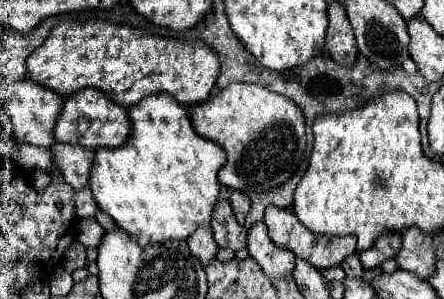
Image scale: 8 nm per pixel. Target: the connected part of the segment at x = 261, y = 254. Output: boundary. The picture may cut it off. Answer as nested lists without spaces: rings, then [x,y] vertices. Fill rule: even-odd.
[[[255,223],[255,227],[249,229],[247,249],[249,255],[259,263],[263,273],[271,279],[287,277],[295,269],[295,255],[289,249],[281,249],[271,243],[265,223]]]

